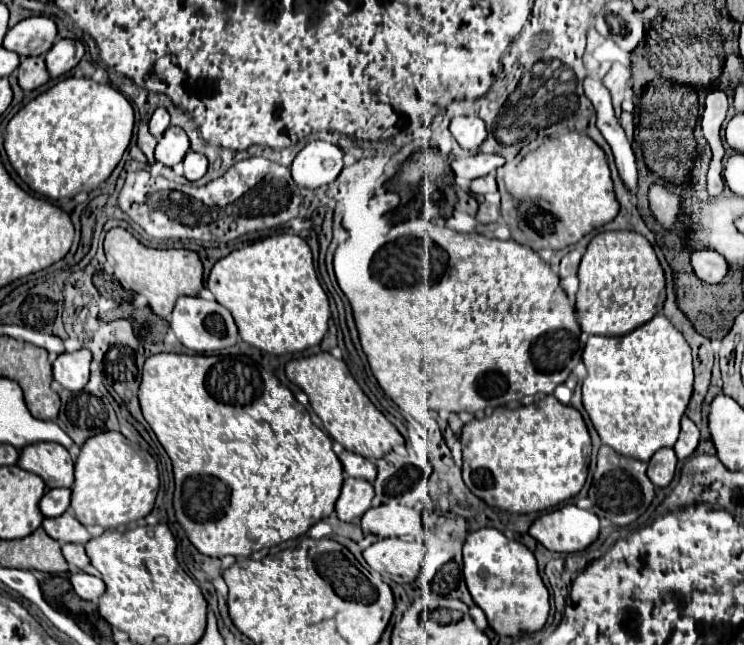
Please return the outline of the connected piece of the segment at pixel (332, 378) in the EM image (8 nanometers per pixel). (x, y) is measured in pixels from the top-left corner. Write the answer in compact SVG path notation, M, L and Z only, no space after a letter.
M330 353L294 359L286 365L286 375L308 395L314 413L324 423L324 429L334 441L344 445L344 449L376 461L396 445L404 445L404 437L400 435L400 431L364 395L342 359L334 359Z

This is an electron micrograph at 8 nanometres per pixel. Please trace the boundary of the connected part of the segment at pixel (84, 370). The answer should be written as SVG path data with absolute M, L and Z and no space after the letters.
M88 349L62 353L52 365L54 379L68 391L80 391L88 383L90 361L92 361L92 353Z

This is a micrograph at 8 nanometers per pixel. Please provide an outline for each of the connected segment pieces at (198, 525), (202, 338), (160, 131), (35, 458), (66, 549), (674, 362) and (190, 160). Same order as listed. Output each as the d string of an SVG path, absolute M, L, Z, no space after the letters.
M158 353L146 359L144 363L144 373L142 373L142 385L140 385L140 407L142 415L156 433L158 441L166 449L168 457L172 459L174 467L174 481L176 481L176 491L174 491L174 511L184 527L190 543L204 555L208 557L224 557L224 555L234 555L234 557L250 557L254 551L260 551L264 547L274 547L280 545L288 539L296 539L304 535L314 523L326 519L336 505L336 499L340 497L342 489L342 463L332 451L332 439L312 423L310 413L300 405L292 391L282 385L270 371L260 367L256 361L252 361L246 355L178 355L178 353Z
M178 297L176 307L172 311L172 321L170 321L170 329L174 331L174 335L178 337L178 341L196 351L196 353L210 353L210 351L218 351L218 349L226 349L238 343L238 327L232 319L232 313L222 307L218 301L210 299L202 299L202 297Z
M156 109L152 119L150 119L150 133L156 139L160 139L168 127L170 127L170 113L166 109Z
M32 443L20 451L18 465L44 479L46 489L72 487L74 463L70 453L58 443Z
M66 543L66 545L60 546L64 557L66 557L66 561L68 561L70 573L83 571L90 565L85 545L80 545L80 543Z
M662 313L622 337L588 337L582 359L588 371L588 377L582 385L584 409L590 415L590 421L594 423L604 445L626 457L650 461L658 449L672 447L676 443L680 421L694 391L694 367L690 345Z
M188 151L188 155L184 157L184 177L188 181L198 181L206 175L208 171L208 159L206 155L202 153L194 153L194 151Z

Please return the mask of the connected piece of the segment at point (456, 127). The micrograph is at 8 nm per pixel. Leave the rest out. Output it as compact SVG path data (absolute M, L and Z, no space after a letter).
M454 117L450 123L450 133L468 151L478 151L480 143L486 139L486 127L480 117Z

